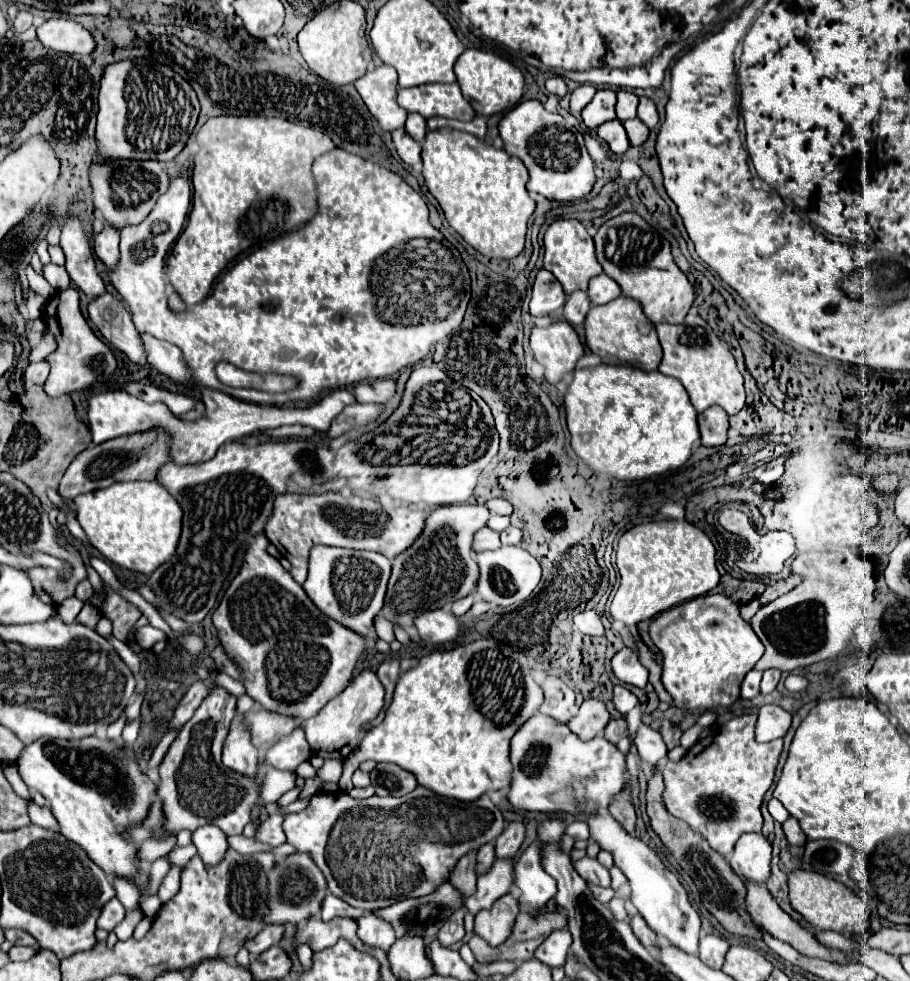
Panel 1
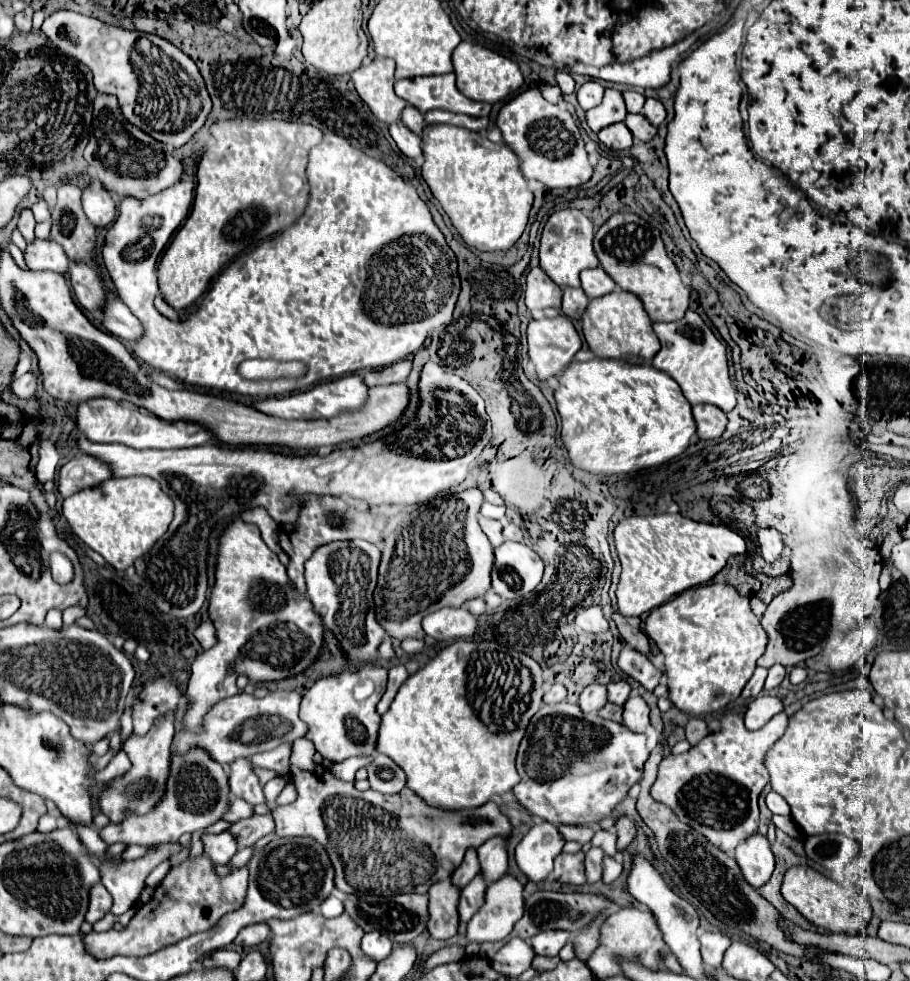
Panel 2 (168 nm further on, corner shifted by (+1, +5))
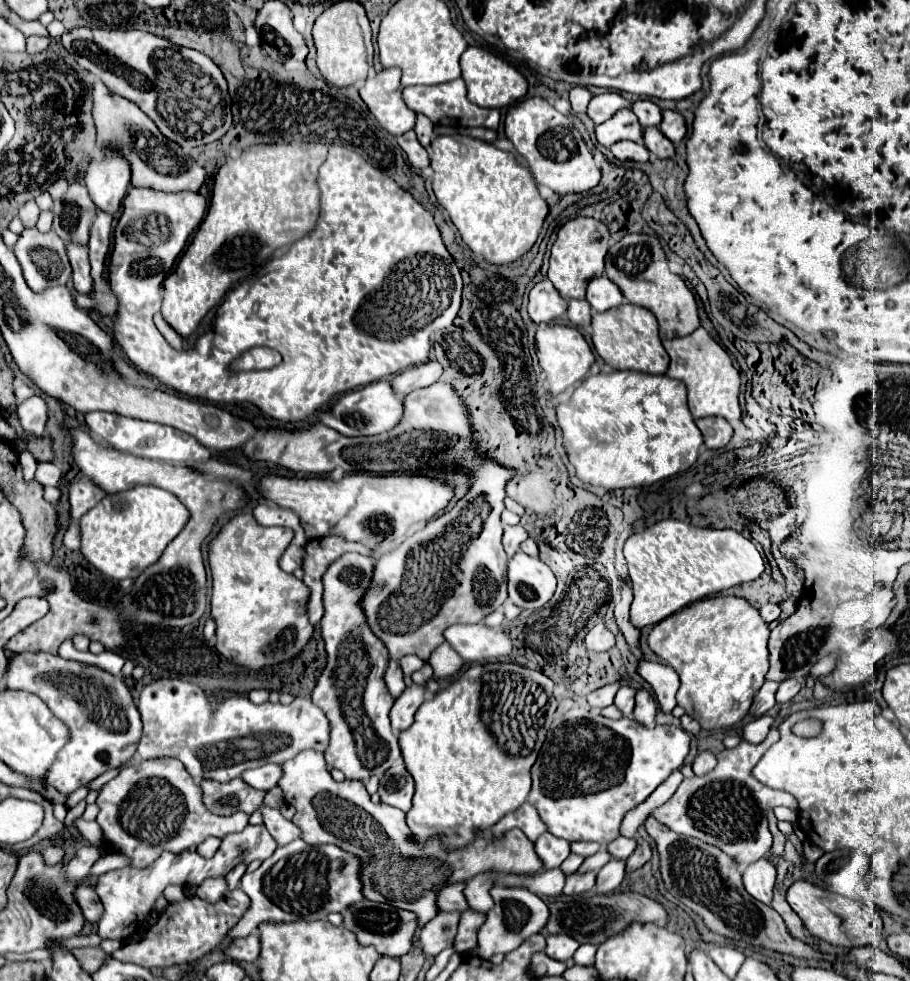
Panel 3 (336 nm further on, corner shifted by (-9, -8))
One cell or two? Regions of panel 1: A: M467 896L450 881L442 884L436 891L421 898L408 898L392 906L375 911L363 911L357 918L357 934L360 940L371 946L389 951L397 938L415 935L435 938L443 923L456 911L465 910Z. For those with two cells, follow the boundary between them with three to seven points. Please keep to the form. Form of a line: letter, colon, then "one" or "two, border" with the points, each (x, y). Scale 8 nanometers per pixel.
A: two, border (374, 912), (382, 916), (393, 927), (397, 937)

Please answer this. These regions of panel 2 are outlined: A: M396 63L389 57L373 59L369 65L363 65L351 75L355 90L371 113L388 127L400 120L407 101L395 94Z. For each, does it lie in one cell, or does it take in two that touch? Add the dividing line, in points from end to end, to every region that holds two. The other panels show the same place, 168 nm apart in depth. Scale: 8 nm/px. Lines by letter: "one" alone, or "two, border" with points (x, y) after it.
A: one

